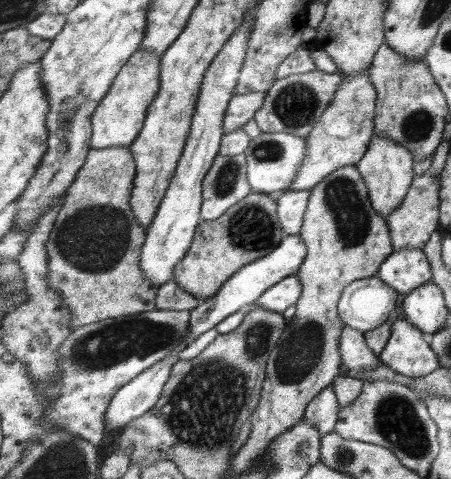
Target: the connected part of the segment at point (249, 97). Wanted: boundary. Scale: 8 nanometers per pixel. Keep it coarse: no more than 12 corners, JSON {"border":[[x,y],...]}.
{"border":[[267,91],[235,94],[224,136],[255,118]]}

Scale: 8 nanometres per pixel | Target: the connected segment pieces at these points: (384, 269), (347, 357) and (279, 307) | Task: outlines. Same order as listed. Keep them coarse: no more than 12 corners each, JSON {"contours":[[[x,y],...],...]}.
{"contours":[[[398,249],[376,274],[408,294],[432,278],[422,249]],[[344,326],[339,338],[342,364],[351,377],[381,361],[364,333]],[[296,274],[265,290],[254,304],[283,315],[301,295]]]}

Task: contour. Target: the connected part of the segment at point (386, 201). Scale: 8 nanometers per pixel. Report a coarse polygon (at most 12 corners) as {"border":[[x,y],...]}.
{"border":[[371,137],[355,164],[372,209],[387,218],[414,181],[409,150]]}

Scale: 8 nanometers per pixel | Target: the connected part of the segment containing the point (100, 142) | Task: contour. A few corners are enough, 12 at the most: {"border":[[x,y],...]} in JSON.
{"border":[[134,53],[93,118],[91,145],[132,146],[159,97],[163,57]]}

